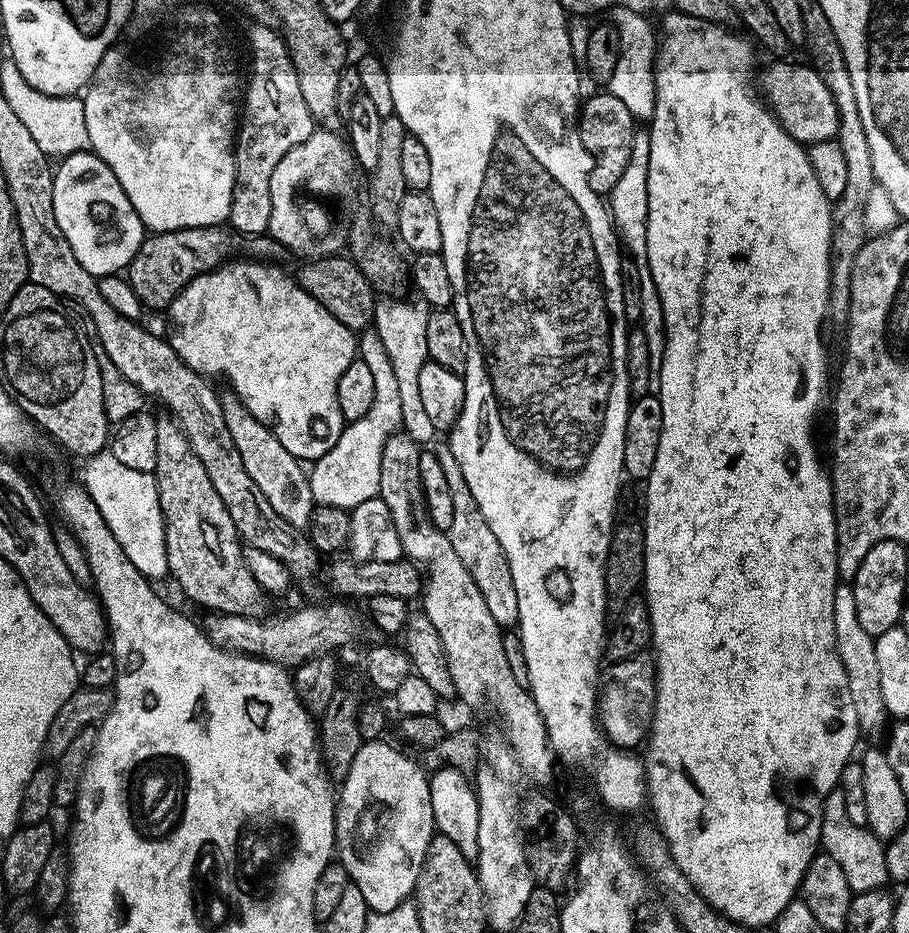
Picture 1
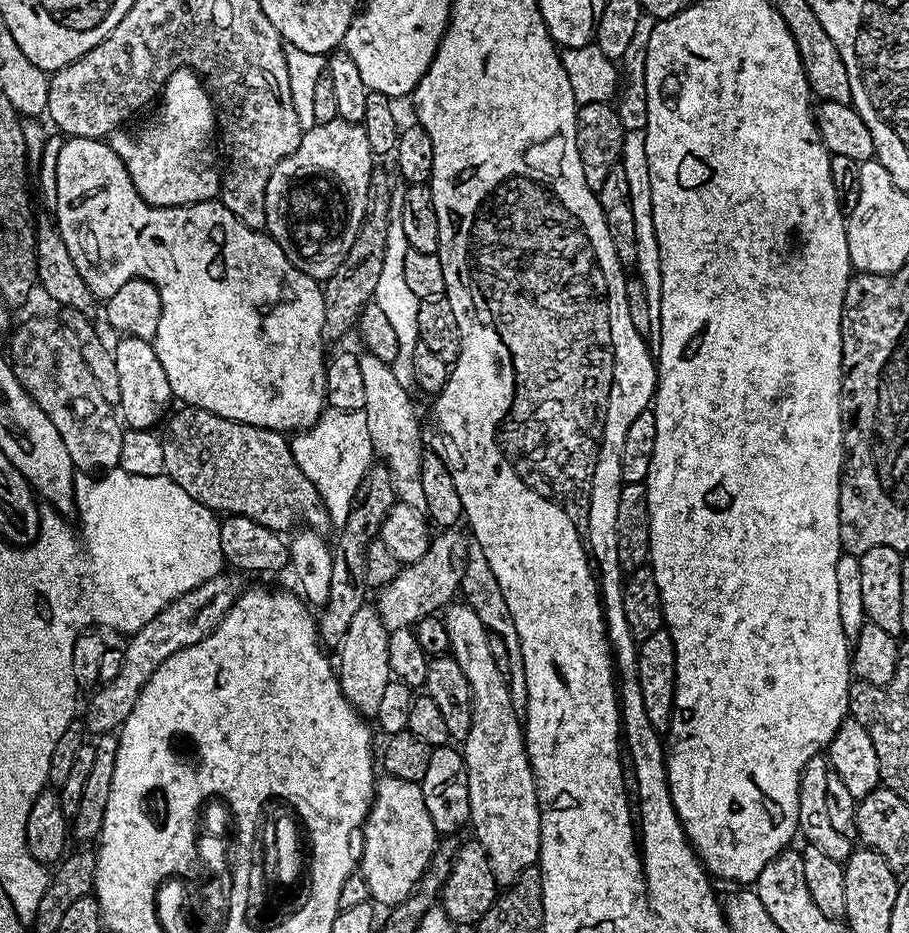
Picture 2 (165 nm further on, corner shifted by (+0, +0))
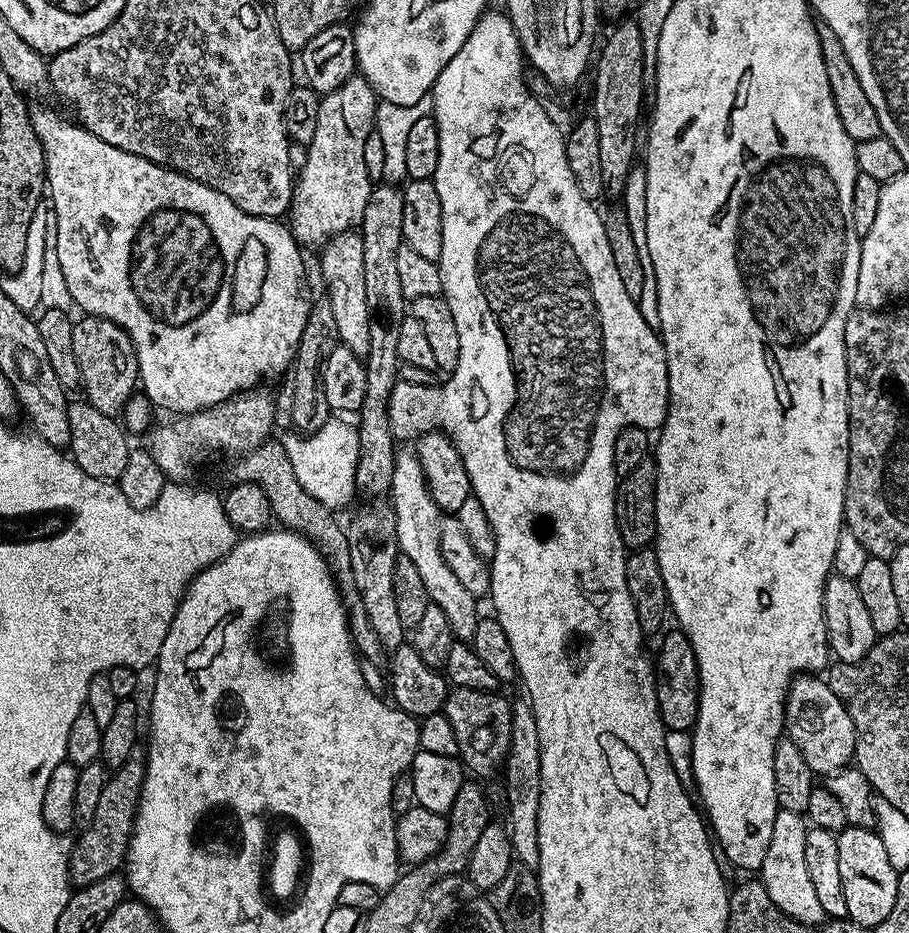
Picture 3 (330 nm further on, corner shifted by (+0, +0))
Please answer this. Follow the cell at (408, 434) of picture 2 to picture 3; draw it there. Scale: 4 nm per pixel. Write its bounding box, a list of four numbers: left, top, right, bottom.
[320,230,370,357]

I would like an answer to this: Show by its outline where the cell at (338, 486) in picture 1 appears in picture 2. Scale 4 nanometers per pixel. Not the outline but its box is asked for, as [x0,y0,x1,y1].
[290,411,374,526]

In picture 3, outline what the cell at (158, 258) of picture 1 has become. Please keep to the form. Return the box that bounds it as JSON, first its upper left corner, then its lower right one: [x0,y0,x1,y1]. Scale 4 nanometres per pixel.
[73,315,140,418]

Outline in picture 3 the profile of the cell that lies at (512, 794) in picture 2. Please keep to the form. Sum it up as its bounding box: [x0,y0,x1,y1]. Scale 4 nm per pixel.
[390,451,482,642]

